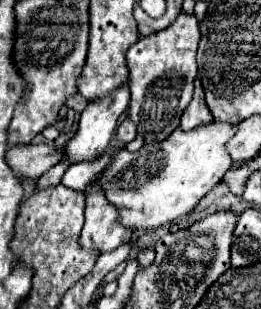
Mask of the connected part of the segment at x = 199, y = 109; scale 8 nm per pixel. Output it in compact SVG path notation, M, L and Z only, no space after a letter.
M196 78L194 82L194 98L192 98L192 104L184 110L182 114L182 124L180 128L182 130L194 130L198 126L208 126L214 122L208 106L206 106L206 100L204 100L204 88L200 84L200 80Z

